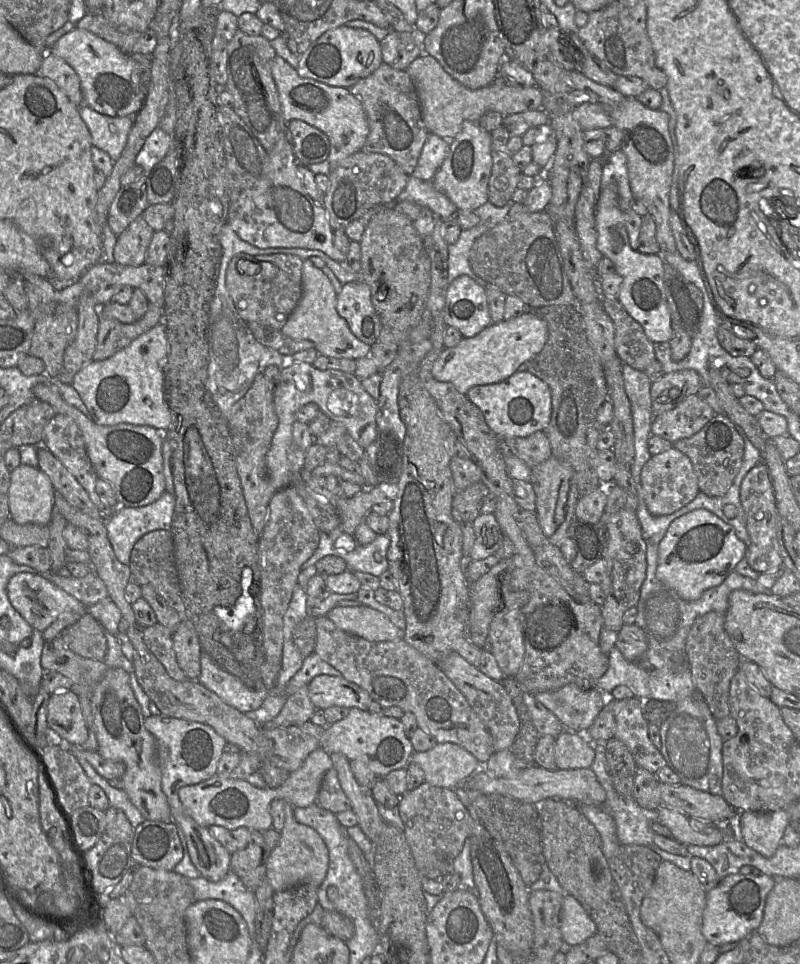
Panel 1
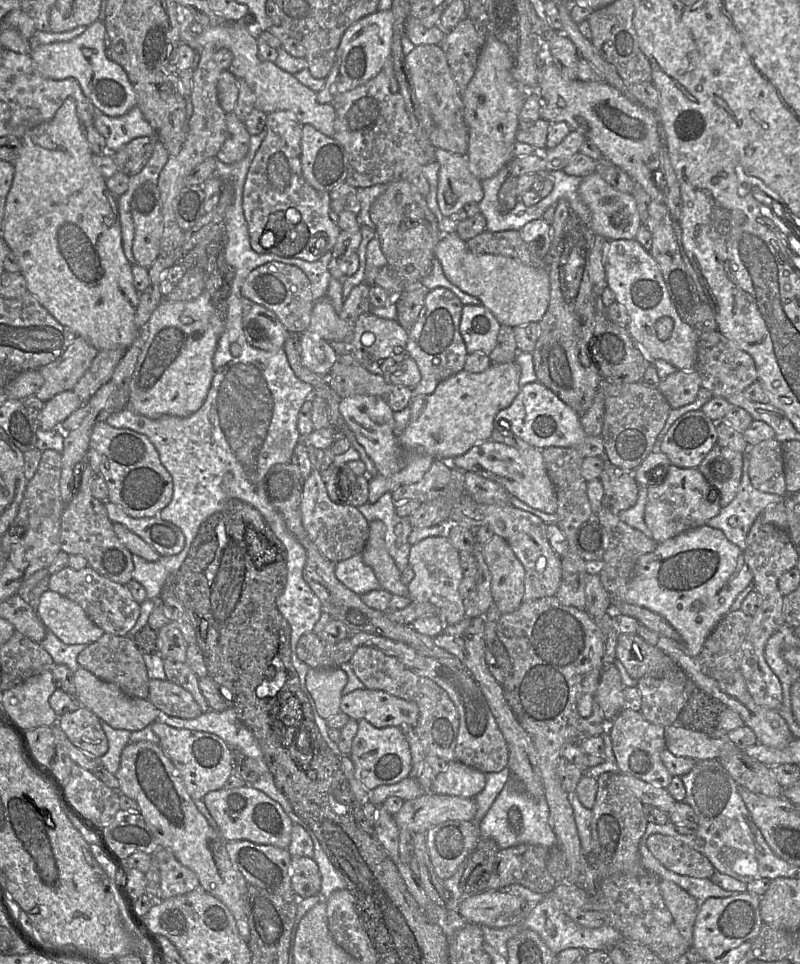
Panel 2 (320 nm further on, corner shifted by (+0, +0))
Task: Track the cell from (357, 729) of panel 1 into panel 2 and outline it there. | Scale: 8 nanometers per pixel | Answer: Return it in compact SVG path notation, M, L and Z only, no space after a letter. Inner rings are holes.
M358 720L358 729L352 741L349 758L354 778L367 790L381 785L395 784L412 776L412 756L409 744L400 727L376 728L366 720Z

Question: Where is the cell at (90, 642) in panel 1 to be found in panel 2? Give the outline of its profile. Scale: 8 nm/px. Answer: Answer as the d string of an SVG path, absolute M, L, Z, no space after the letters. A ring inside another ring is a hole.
M104 633L97 641L88 644L78 655L79 665L99 679L117 685L126 695L148 699L149 678L143 654L129 636Z

